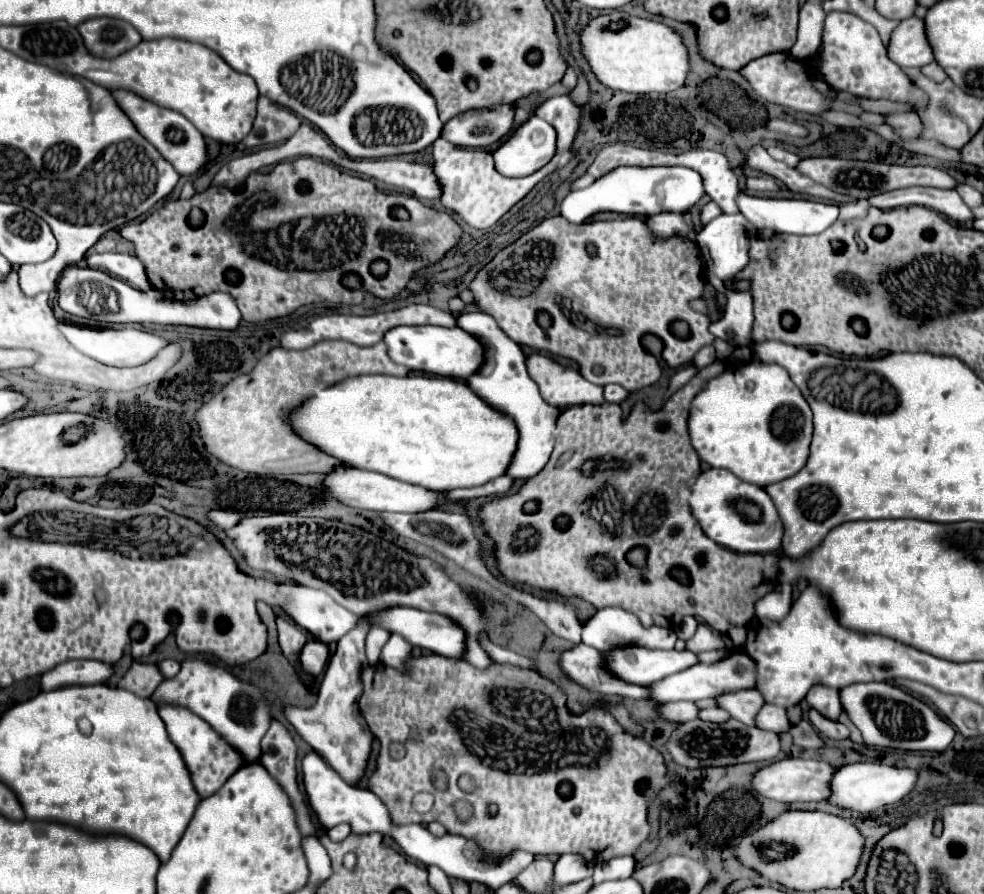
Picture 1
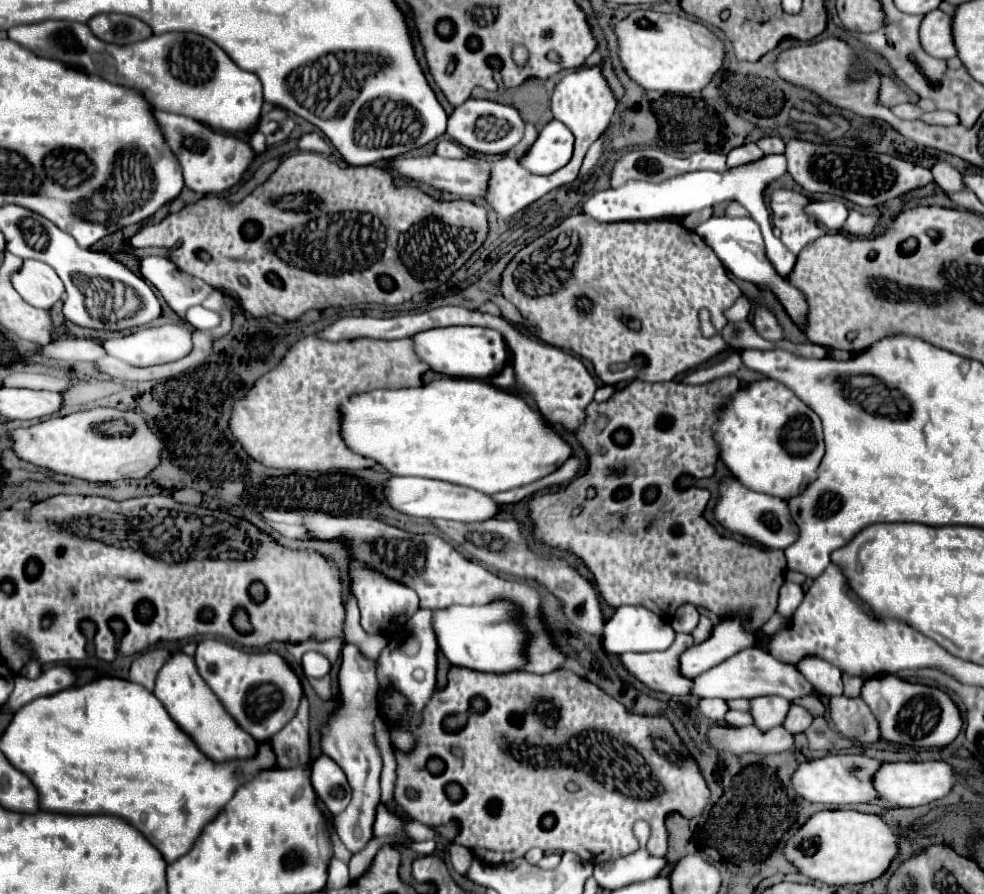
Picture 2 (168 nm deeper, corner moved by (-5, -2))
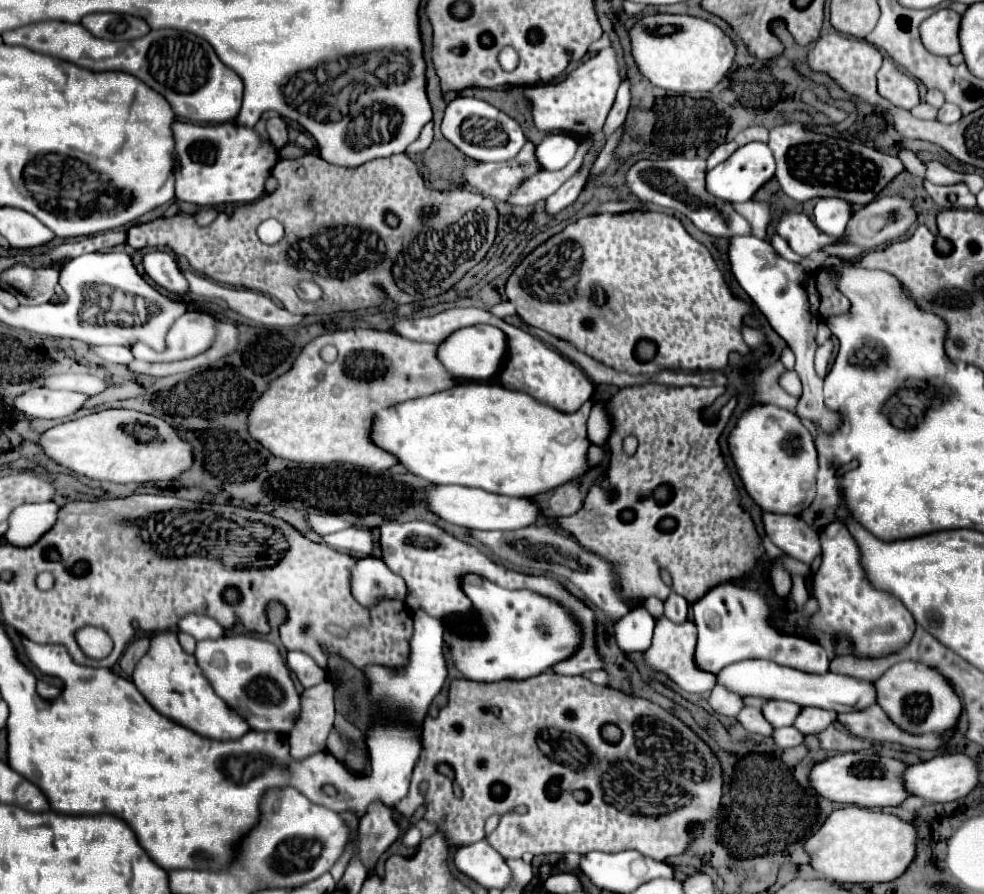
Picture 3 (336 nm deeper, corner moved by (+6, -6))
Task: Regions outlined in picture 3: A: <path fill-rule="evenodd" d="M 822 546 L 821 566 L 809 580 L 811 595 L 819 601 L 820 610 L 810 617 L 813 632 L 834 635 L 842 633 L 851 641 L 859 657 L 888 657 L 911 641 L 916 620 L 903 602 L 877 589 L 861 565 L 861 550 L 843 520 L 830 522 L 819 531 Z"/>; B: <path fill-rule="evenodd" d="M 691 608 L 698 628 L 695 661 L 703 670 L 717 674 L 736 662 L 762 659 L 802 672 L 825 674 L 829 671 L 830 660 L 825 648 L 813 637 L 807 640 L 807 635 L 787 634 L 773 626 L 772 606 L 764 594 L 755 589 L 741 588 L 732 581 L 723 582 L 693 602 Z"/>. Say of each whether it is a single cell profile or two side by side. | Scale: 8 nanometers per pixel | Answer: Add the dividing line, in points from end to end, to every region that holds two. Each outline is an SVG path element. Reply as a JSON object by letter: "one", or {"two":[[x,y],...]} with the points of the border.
{"A":"one","B":"one"}

